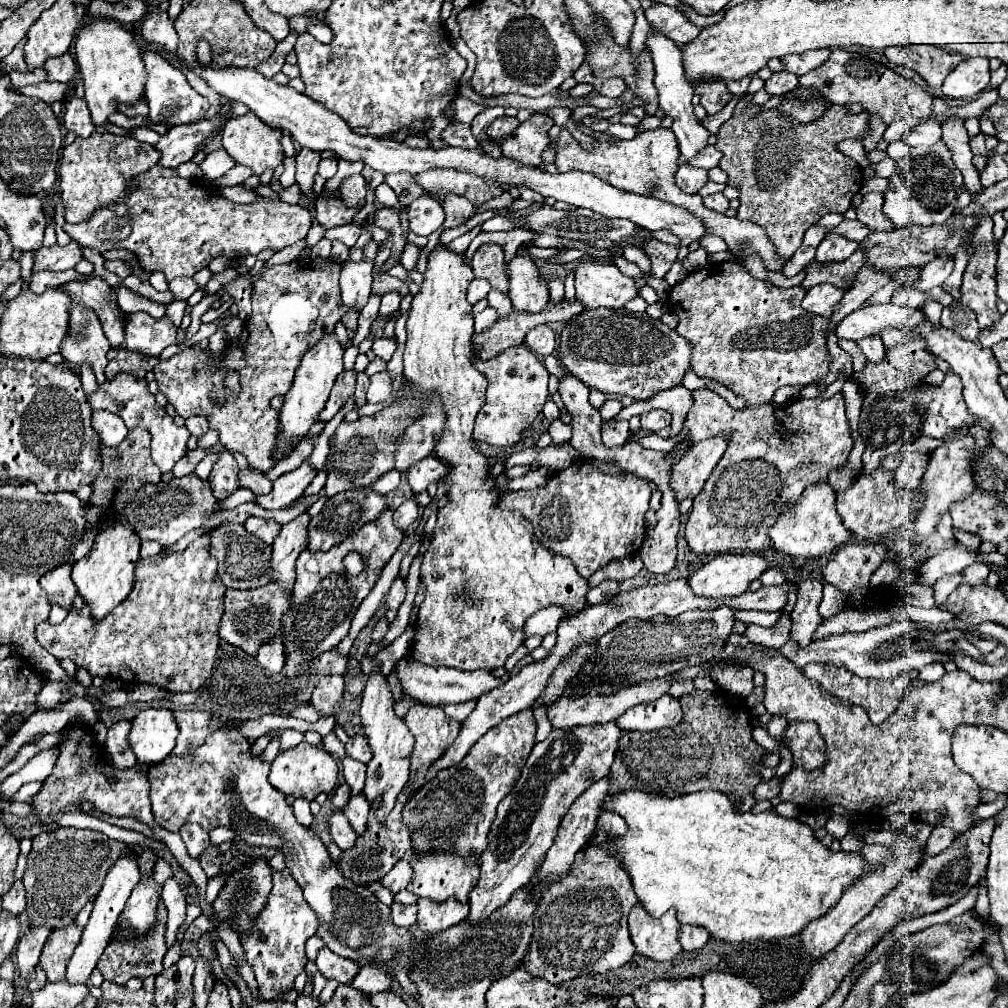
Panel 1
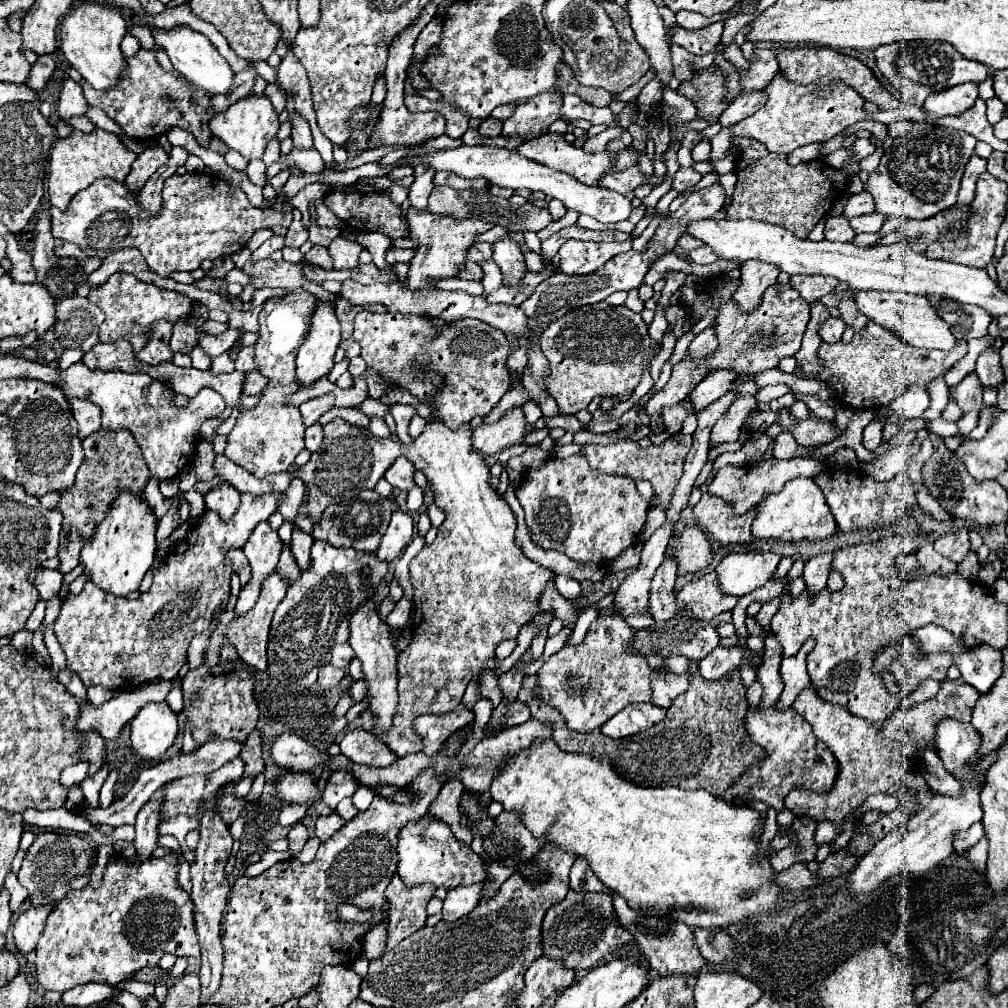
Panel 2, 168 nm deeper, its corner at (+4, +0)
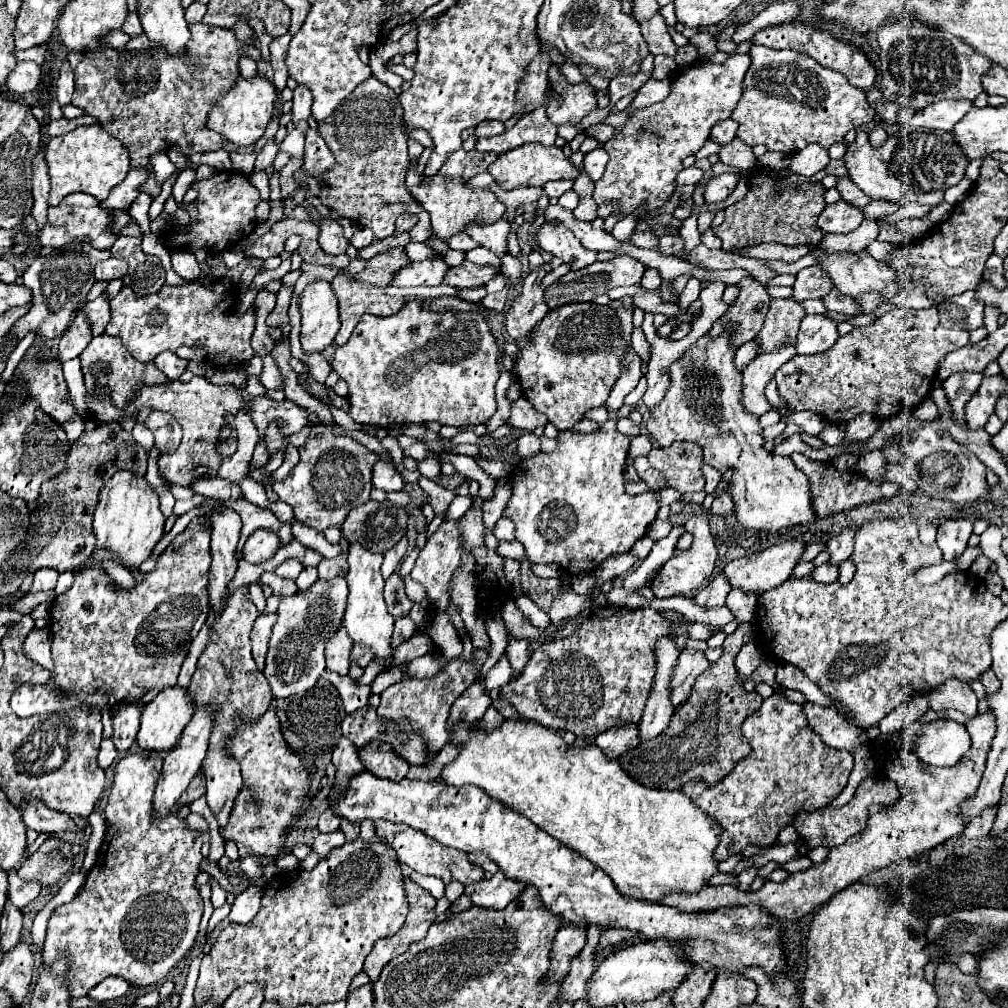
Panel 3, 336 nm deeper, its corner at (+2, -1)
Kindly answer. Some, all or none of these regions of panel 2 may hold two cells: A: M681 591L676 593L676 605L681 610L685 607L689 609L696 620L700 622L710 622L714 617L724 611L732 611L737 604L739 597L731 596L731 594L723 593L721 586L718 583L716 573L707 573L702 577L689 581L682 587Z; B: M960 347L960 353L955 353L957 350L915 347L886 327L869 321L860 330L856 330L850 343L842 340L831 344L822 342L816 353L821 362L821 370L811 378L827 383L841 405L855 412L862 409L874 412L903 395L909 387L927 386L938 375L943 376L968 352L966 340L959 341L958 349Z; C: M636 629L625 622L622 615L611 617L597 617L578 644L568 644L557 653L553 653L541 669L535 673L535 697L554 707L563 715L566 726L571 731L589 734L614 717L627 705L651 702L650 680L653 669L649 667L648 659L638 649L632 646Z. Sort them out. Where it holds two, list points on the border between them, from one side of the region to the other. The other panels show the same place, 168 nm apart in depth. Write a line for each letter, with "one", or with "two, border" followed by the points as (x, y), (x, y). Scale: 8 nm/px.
A: one
B: one
C: one

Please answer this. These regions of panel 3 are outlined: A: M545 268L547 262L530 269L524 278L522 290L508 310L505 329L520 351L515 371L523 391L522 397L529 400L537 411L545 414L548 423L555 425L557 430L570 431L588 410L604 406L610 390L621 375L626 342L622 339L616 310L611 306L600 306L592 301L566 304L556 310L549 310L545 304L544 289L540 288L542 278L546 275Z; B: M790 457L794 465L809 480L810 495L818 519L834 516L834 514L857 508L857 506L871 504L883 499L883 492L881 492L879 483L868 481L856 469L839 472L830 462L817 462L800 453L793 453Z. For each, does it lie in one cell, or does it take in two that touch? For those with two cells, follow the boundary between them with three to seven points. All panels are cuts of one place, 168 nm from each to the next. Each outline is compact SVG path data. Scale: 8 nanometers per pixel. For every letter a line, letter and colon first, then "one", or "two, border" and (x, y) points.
A: two, border (550, 310), (537, 324), (529, 339), (515, 341)
B: one

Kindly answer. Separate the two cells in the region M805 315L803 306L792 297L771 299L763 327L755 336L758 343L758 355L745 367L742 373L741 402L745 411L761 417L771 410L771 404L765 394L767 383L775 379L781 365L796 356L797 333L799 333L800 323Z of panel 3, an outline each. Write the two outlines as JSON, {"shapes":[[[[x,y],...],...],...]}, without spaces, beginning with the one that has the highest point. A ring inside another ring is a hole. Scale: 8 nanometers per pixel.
{"shapes":[[[[773,298],[763,327],[757,332],[758,355],[768,354],[781,346],[796,347],[800,323],[806,315],[794,298]]],[[[781,346],[768,354],[756,355],[745,367],[741,393],[745,411],[761,417],[771,410],[771,404],[765,394],[767,383],[775,379],[779,367],[793,356],[796,356],[796,347]]]]}

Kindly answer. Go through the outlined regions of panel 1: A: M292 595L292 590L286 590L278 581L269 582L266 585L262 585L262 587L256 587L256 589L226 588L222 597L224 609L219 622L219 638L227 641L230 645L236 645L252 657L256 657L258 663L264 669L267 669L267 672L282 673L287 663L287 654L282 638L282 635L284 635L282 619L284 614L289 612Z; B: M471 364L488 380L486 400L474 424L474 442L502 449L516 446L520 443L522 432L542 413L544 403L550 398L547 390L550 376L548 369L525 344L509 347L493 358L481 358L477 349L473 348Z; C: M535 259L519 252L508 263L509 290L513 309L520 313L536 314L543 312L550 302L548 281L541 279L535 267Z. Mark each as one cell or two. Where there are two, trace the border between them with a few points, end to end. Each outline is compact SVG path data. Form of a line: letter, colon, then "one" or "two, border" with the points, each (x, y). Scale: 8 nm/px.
A: two, border (281, 636), (276, 635), (269, 639), (257, 651), (256, 656)
B: one
C: one

